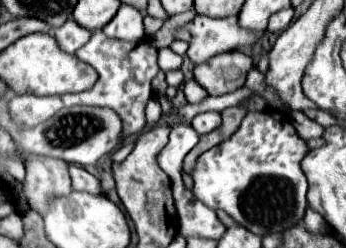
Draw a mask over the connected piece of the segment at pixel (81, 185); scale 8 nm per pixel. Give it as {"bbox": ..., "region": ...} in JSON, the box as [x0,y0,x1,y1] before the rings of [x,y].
{"bbox":[68,165,102,195],"region":[[[70,165],[68,169],[70,169],[70,177],[72,177],[74,191],[84,191],[84,193],[90,193],[90,195],[102,193],[100,179],[96,179],[94,175],[90,175],[86,169],[82,169],[78,165]]]}

